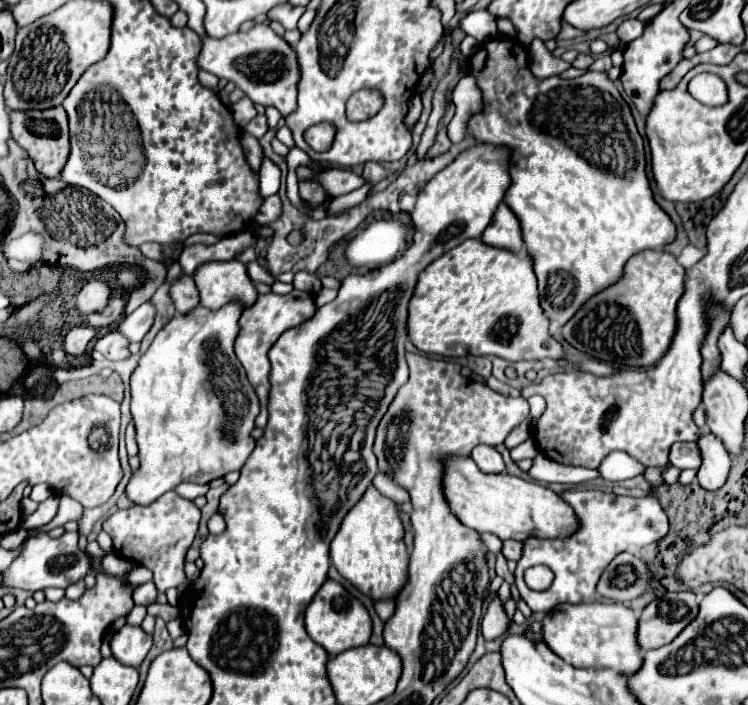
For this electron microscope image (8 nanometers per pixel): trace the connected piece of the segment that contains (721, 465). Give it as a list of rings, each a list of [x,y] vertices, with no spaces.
[[[710,431],[704,433],[704,439],[700,439],[698,445],[704,455],[704,463],[698,469],[698,483],[706,491],[718,491],[728,481],[732,459],[720,439],[716,439]]]

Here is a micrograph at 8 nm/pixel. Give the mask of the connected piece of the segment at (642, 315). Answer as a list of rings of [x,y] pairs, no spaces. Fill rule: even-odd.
[[[642,251],[626,263],[622,283],[594,295],[564,325],[564,339],[596,359],[616,367],[654,367],[676,335],[676,305],[684,295],[686,269],[666,251]]]

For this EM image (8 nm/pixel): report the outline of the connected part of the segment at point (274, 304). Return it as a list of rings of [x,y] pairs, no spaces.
[[[292,291],[288,295],[276,295],[276,293],[260,295],[258,301],[254,303],[254,307],[242,311],[242,317],[238,321],[240,331],[238,331],[234,349],[236,349],[236,355],[238,355],[240,363],[246,369],[246,375],[248,375],[250,383],[256,387],[256,393],[260,395],[260,415],[256,417],[256,427],[260,427],[260,429],[264,429],[266,423],[268,423],[268,397],[270,397],[270,359],[268,359],[268,351],[286,329],[296,327],[306,319],[312,319],[316,309],[318,307],[316,307],[314,297],[310,293]]]

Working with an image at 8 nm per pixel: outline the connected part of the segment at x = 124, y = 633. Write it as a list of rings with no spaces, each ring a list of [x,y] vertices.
[[[124,625],[112,639],[110,643],[112,647],[112,655],[130,667],[140,667],[140,663],[144,661],[146,653],[152,647],[152,637],[146,635],[142,631],[142,627],[132,627],[132,625]]]

